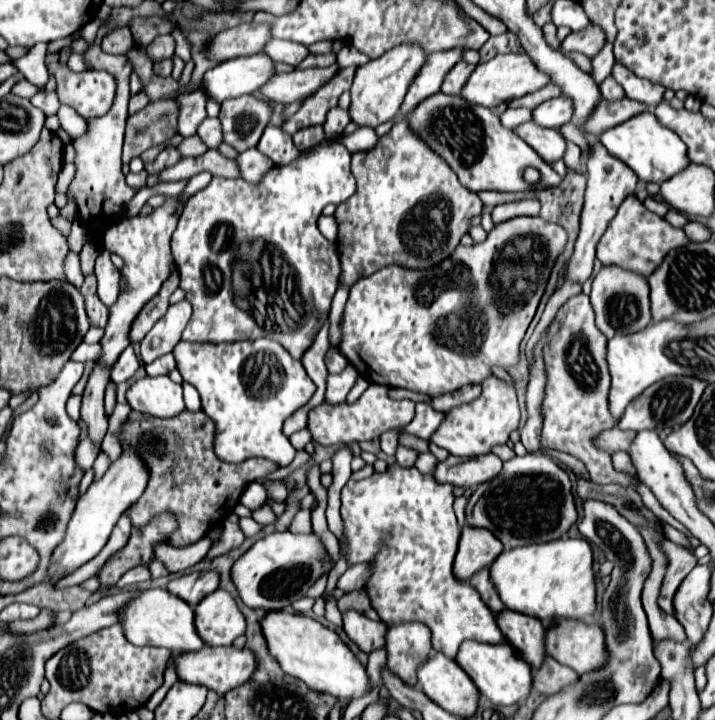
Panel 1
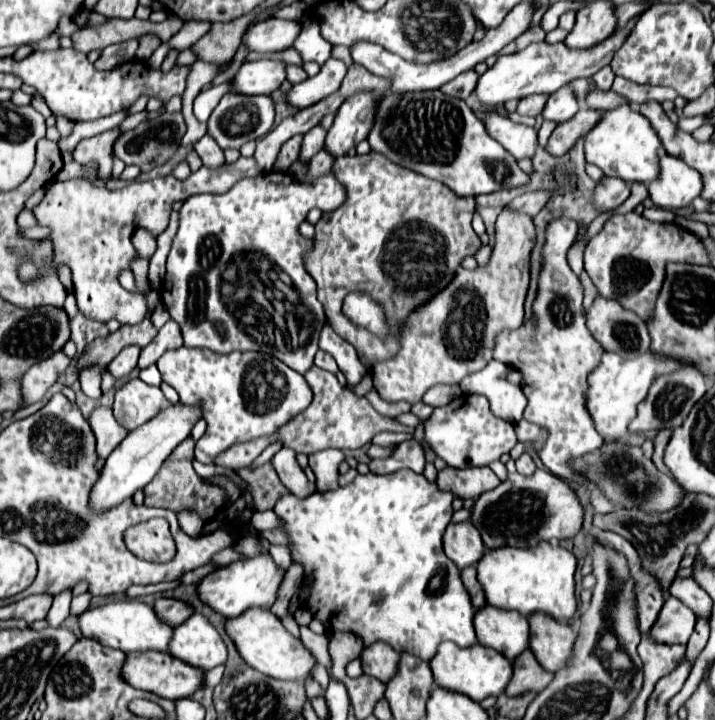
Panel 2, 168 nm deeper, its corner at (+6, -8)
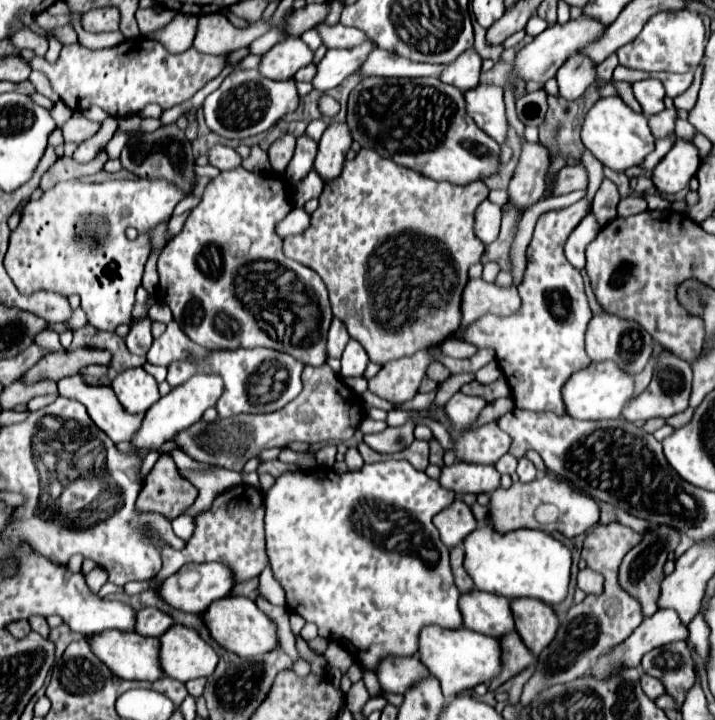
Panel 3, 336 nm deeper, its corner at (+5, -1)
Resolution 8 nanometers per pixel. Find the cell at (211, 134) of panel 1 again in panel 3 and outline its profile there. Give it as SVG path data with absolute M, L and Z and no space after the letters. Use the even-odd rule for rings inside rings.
M227 145L209 147L207 157L209 157L209 163L213 167L217 167L219 171L227 171L227 169L233 169L233 167L241 165L241 157L235 153L235 149L231 149Z

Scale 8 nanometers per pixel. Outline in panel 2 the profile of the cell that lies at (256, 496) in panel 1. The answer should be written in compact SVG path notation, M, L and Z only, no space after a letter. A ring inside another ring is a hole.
M262 550L262 554L256 558L248 558L242 562L238 560L210 572L196 584L196 592L202 604L222 614L224 618L234 618L248 608L270 608L276 600L276 592L282 582L282 576L284 576L284 570L280 570L274 564L272 556L266 550Z

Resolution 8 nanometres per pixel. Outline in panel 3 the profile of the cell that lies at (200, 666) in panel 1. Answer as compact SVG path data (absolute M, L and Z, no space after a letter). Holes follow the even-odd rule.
M103 631L101 635L91 637L93 653L121 679L127 681L157 681L161 679L161 663L159 663L159 651L161 643L157 637L145 637L137 631L123 633L123 631Z

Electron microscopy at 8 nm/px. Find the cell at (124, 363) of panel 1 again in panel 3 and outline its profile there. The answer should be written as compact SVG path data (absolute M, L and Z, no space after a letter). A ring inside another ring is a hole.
M143 319L143 321L139 321L137 325L133 325L131 331L129 331L127 337L125 337L125 343L127 343L127 349L129 349L133 355L145 357L147 349L149 349L151 343L153 343L153 337L151 337L151 319Z

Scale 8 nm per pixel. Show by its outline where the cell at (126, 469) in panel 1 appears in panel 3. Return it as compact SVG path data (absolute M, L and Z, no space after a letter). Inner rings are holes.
M195 375L193 379L189 379L189 383L183 383L181 387L175 387L169 395L161 397L145 413L141 427L137 429L137 433L131 439L133 451L129 451L129 453L137 455L137 457L143 457L151 451L159 451L179 431L183 431L183 429L191 427L193 423L197 423L201 419L201 415L205 413L205 409L209 409L217 403L219 395L221 395L221 379L217 379L217 375Z

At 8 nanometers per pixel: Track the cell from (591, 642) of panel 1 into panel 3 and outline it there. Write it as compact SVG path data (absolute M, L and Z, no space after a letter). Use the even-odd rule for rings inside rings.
M539 599L513 601L513 615L517 619L517 633L533 655L539 655L555 639L559 619L555 611Z

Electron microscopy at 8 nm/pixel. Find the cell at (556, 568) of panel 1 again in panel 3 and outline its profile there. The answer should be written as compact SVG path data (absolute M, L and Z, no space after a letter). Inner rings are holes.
M479 527L465 539L465 569L475 581L475 589L503 595L507 599L533 597L547 605L565 601L569 587L571 551L551 535L535 529L513 531L513 535L493 535L489 527Z

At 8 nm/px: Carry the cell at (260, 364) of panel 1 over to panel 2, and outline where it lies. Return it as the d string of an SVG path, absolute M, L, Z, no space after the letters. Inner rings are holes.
M182 346L178 350L166 352L158 360L156 366L162 374L162 380L178 392L180 402L202 404L202 414L204 414L204 420L208 422L208 428L206 428L206 434L196 442L194 458L204 462L204 464L212 464L212 460L220 452L224 452L226 448L230 448L236 442L248 442L248 440L254 440L260 436L274 434L282 424L286 424L292 416L296 416L298 412L308 408L308 404L312 402L312 390L310 390L310 386L302 374L294 372L292 368L288 368L278 358L264 356L260 352L216 354L216 352L204 350L204 348Z

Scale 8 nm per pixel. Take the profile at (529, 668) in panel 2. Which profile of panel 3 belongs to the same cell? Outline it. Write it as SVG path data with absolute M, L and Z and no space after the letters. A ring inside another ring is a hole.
M519 633L513 635L505 635L505 639L501 639L501 649L503 649L503 663L505 663L505 671L493 679L489 683L489 691L495 691L497 687L501 687L505 681L509 681L511 677L515 677L517 673L521 673L523 669L527 669L529 665L535 665L535 657L531 655L531 651L525 647L525 643L521 641Z

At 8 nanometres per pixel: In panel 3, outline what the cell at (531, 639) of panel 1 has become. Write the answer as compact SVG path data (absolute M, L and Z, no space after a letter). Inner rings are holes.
M471 591L461 597L461 613L467 629L493 639L501 639L503 635L515 631L511 601L505 597Z

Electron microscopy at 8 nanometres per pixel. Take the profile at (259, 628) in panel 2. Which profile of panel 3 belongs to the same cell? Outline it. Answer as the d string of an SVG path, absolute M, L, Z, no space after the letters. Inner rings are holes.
M235 595L235 597L219 599L217 603L213 603L213 607L209 607L207 613L203 613L203 619L205 619L213 639L219 645L223 645L227 651L237 653L243 659L257 657L257 655L275 651L279 647L277 625L249 597Z

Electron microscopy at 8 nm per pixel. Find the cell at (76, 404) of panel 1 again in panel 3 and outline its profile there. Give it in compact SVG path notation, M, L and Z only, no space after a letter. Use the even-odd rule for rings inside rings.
M59 394L54 395L44 395L44 396L37 396L31 399L29 403L27 404L27 408L29 411L35 411L37 409L43 408L49 404L51 404Z

